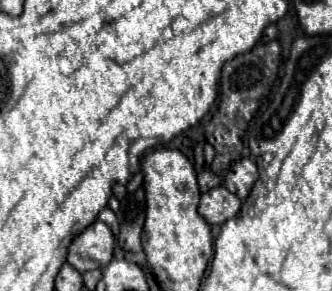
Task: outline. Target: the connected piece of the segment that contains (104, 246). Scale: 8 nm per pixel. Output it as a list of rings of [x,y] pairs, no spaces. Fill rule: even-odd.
[[[96,220],[72,242],[68,250],[68,264],[78,272],[104,268],[112,260],[112,248],[112,230],[104,222]]]

